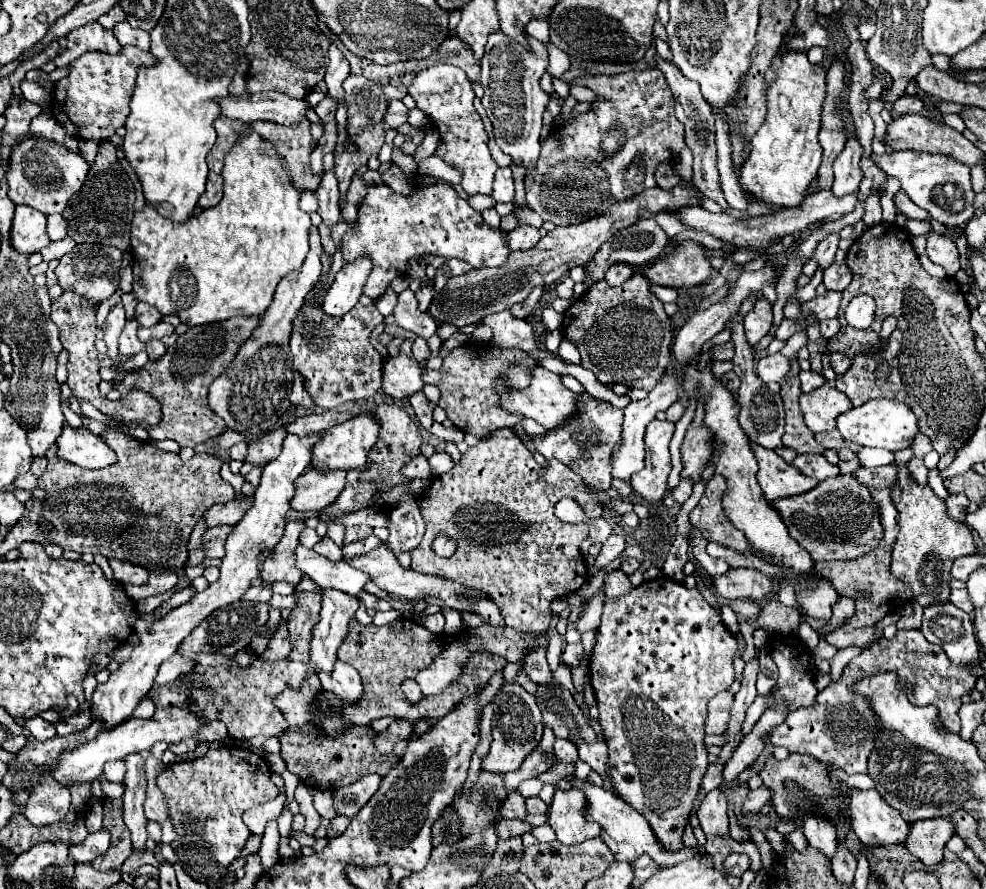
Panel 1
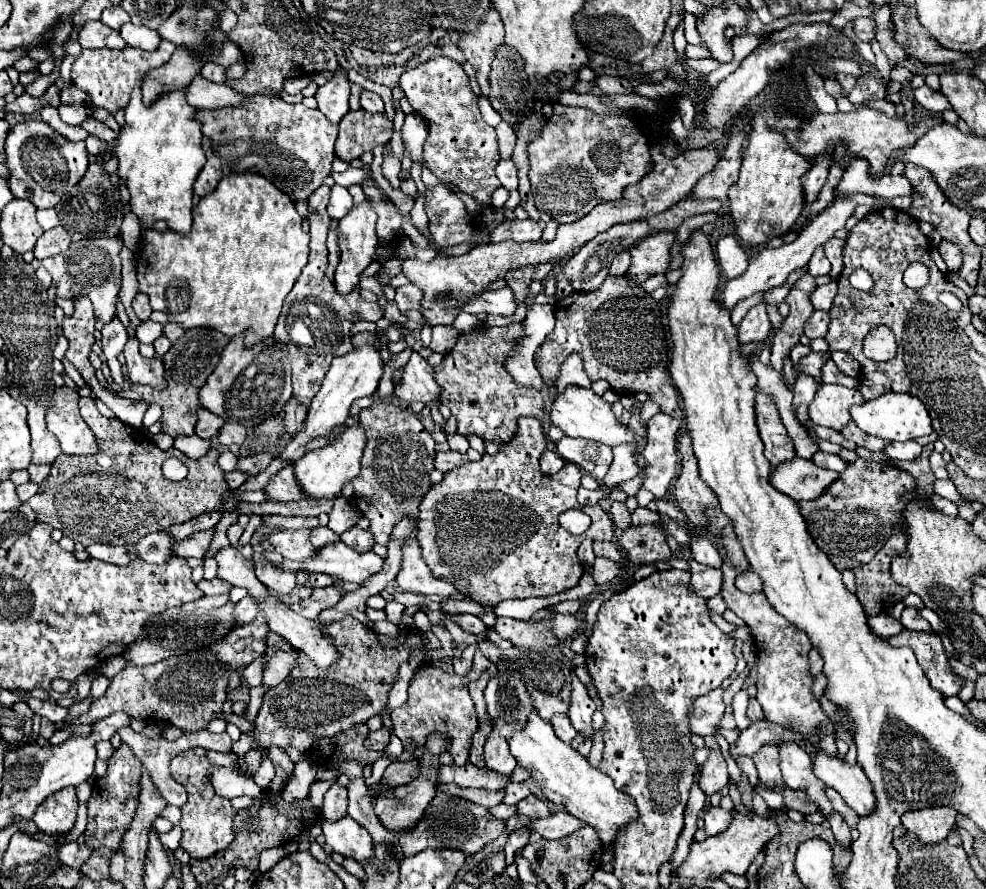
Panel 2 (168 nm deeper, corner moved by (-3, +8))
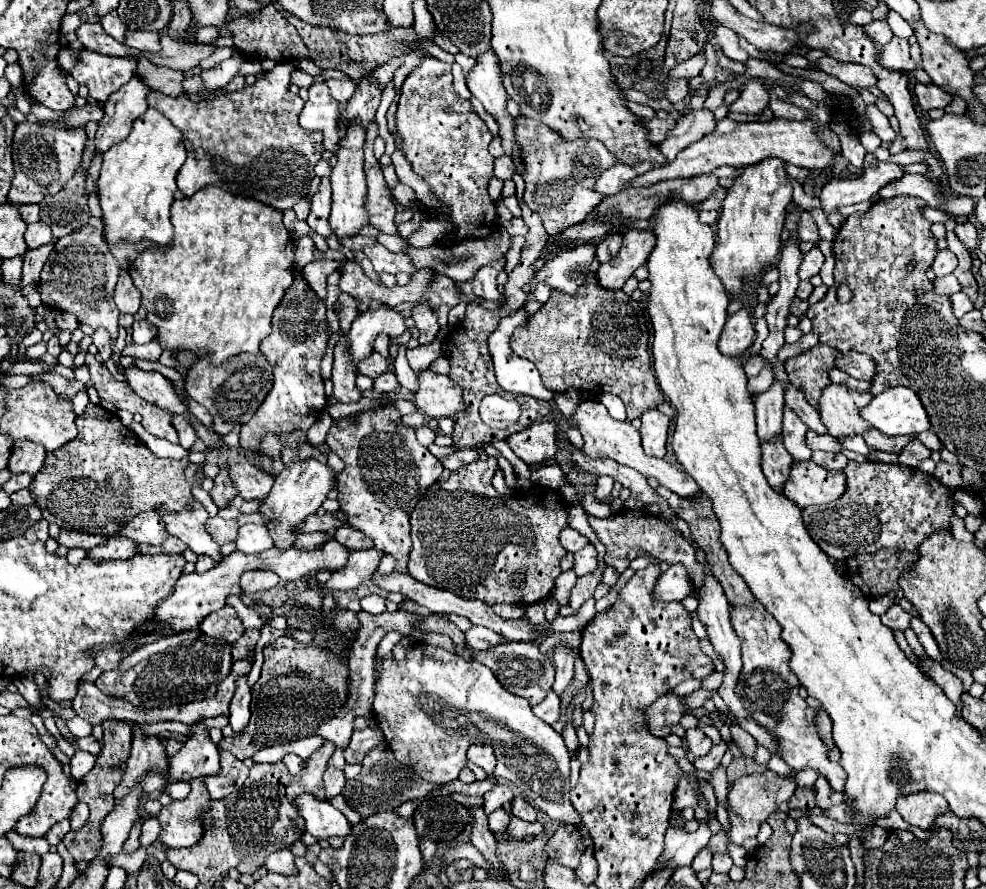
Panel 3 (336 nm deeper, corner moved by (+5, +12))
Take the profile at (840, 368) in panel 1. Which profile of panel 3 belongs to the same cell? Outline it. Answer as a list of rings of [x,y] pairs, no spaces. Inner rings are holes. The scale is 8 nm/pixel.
[[[848,352],[838,358],[836,366],[844,370],[846,374],[854,376],[856,380],[872,380],[876,374],[876,362],[870,356],[864,356],[860,352]]]

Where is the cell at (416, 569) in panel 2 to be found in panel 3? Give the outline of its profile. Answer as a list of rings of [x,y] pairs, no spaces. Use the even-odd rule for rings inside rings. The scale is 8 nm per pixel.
[[[384,406],[384,408],[376,408],[372,412],[362,412],[358,416],[358,424],[352,424],[350,420],[340,420],[326,434],[326,444],[346,464],[344,472],[338,476],[340,510],[346,514],[352,528],[364,532],[368,538],[374,540],[374,548],[380,548],[398,560],[396,572],[406,572],[408,552],[410,552],[410,522],[408,522],[410,512],[414,510],[414,506],[422,498],[422,494],[440,478],[440,474],[444,470],[440,460],[434,458],[428,452],[428,448],[424,448],[416,440],[416,434],[412,428],[408,428],[400,422],[400,412],[394,406]]]

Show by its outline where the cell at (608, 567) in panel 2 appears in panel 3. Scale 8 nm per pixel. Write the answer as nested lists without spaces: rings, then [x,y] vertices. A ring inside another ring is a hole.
[[[586,544],[582,550],[574,554],[574,572],[576,576],[584,576],[596,568],[596,548],[592,544]]]

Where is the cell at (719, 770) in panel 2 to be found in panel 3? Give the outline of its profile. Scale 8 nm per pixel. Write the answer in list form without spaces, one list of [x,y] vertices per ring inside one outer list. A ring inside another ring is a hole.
[[[698,726],[688,728],[684,738],[686,738],[686,742],[688,742],[688,746],[690,746],[690,752],[692,752],[694,756],[706,756],[706,754],[710,752],[710,748],[712,748],[712,740],[710,740]]]

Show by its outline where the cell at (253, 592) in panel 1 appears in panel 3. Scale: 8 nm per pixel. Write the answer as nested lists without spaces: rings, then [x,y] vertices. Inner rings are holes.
[[[224,606],[222,610],[212,612],[212,616],[208,616],[202,622],[200,632],[232,644],[234,640],[238,640],[244,634],[244,626],[242,626],[236,610],[232,606]]]

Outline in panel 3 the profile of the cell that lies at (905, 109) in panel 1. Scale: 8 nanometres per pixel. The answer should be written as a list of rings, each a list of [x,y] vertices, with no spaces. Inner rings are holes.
[[[916,84],[914,86],[914,94],[918,98],[918,104],[924,110],[946,108],[952,102],[952,96],[948,92],[944,92],[942,88],[938,88],[936,84]]]

